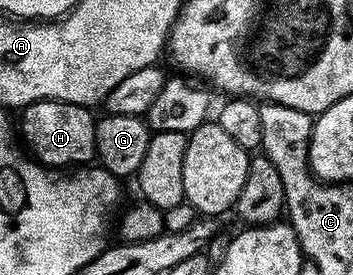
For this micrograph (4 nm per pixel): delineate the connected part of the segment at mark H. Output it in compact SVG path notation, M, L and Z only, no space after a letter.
M37 100L27 104L21 109L22 124L20 120L20 140L28 149L29 155L39 164L48 168L70 170L75 166L86 166L95 159L96 153L96 116L93 116L89 107L80 104L69 104L63 100Z

